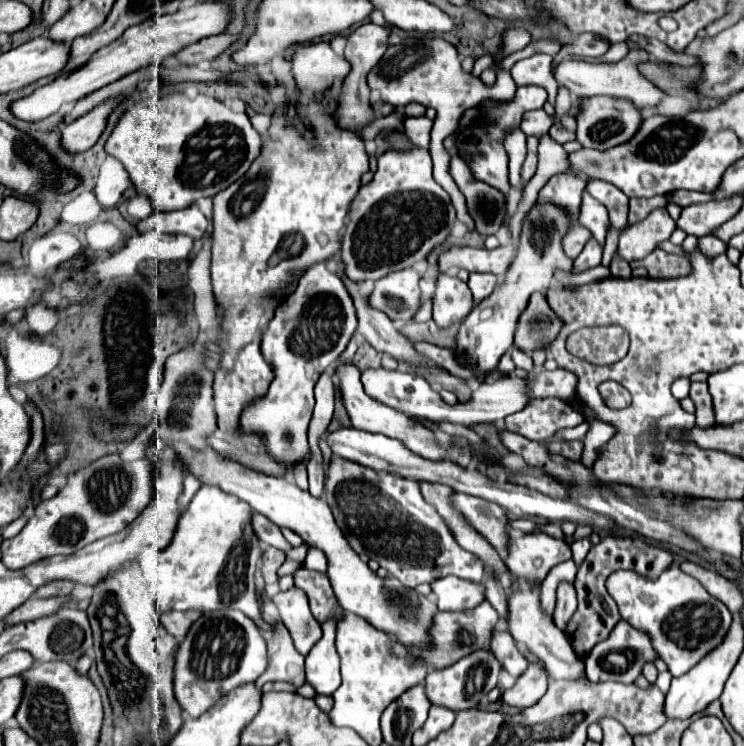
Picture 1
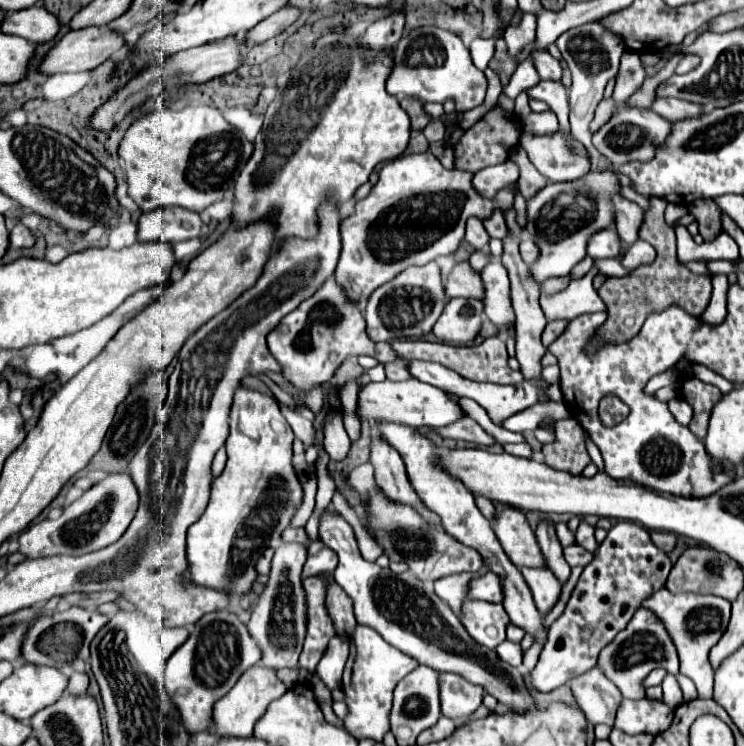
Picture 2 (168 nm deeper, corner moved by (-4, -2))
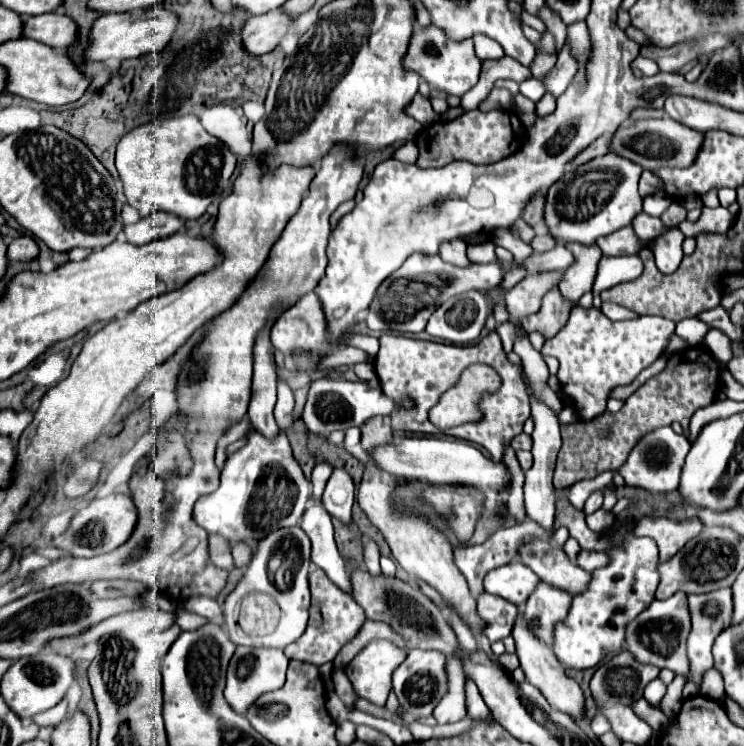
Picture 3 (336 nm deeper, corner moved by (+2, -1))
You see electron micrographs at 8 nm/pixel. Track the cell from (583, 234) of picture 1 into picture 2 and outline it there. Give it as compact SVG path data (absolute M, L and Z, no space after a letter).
M614 228L600 230L590 236L586 250L588 250L588 256L592 256L596 260L598 258L616 258L620 252L620 238Z

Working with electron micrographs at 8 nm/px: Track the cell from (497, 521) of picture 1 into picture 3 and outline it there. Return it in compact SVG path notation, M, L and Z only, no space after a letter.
M534 539L520 549L520 561L528 565L544 583L554 585L570 595L584 593L592 575L568 559L562 547L552 541Z

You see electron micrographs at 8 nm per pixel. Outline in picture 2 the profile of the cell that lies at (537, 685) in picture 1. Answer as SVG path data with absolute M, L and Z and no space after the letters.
M634 522L614 524L606 540L598 546L594 560L580 574L564 614L550 626L548 642L536 668L530 672L530 688L550 692L566 684L574 674L594 668L600 650L626 628L634 612L640 608L638 602L666 584L670 568L670 556L652 542L646 528Z

